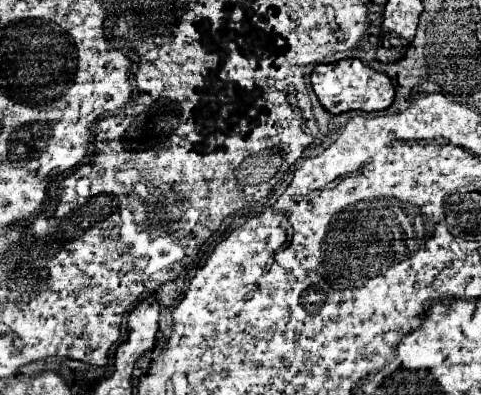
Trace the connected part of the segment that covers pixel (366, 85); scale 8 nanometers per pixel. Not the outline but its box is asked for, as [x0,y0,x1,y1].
[311,59,395,115]

